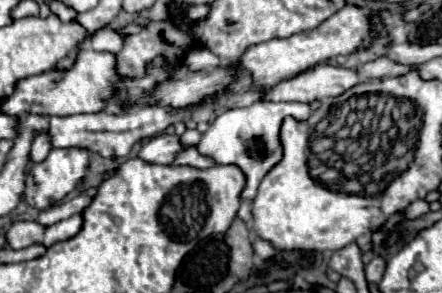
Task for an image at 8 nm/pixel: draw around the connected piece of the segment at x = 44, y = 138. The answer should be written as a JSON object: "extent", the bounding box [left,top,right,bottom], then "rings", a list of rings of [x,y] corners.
{"extent":[30,131,52,163],"rings":[[[40,131],[34,137],[34,141],[32,141],[32,149],[30,149],[32,161],[36,161],[36,163],[44,161],[46,155],[50,153],[50,149],[52,149],[52,145],[50,145],[50,133],[48,131]]]}

